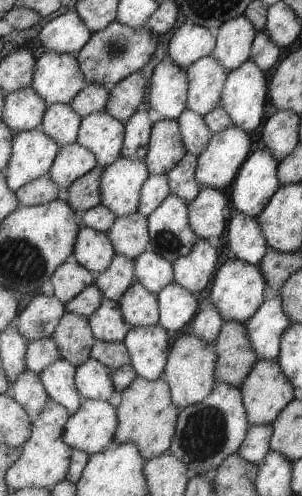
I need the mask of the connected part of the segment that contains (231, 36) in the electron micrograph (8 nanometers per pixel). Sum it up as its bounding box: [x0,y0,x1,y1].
[213,16,258,72]

